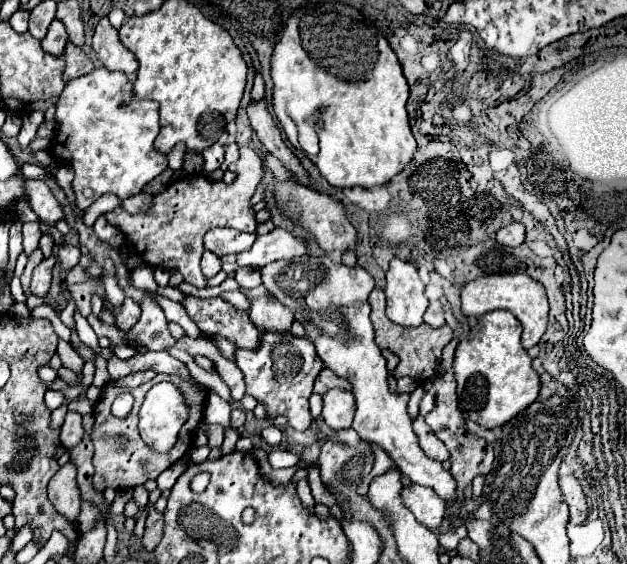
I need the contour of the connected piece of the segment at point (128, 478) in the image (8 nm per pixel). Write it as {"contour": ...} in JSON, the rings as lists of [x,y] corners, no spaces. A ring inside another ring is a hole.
{"contour":[[[170,376],[170,382],[176,384],[176,386],[182,390],[182,394],[184,394],[184,398],[186,398],[186,402],[188,402],[188,406],[190,406],[190,418],[188,418],[188,422],[184,422],[184,426],[182,426],[182,430],[180,430],[180,434],[178,434],[178,442],[176,442],[176,446],[174,446],[168,454],[156,454],[156,452],[152,452],[152,450],[144,444],[144,440],[140,438],[140,434],[138,434],[138,408],[140,408],[142,400],[144,400],[144,394],[156,384],[156,380],[152,378],[152,380],[148,380],[148,382],[144,382],[142,386],[136,386],[136,388],[104,386],[102,396],[100,396],[100,400],[96,402],[94,412],[92,412],[94,418],[96,418],[94,430],[92,430],[92,434],[90,434],[90,436],[92,436],[92,442],[94,442],[94,468],[96,468],[94,478],[92,478],[94,490],[104,492],[106,488],[114,488],[114,490],[136,488],[136,486],[144,484],[144,482],[150,480],[150,478],[158,478],[160,472],[164,472],[168,466],[172,466],[176,460],[180,460],[180,458],[190,450],[196,424],[202,420],[204,394],[198,394],[198,390],[196,390],[192,384],[184,382],[184,380],[174,380],[174,376]],[[122,392],[130,392],[130,394],[134,396],[134,408],[132,408],[132,412],[128,414],[128,418],[114,418],[112,412],[110,412],[110,406],[112,406],[112,402],[116,400],[116,396],[122,394]]]}

